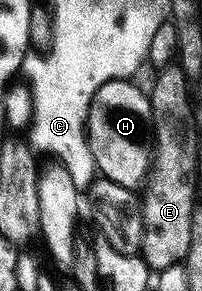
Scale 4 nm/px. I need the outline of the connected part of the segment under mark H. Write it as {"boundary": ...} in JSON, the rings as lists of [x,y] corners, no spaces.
{"boundary":[[[133,80],[109,81],[96,91],[86,117],[86,142],[90,145],[95,170],[120,187],[137,190],[152,168],[154,116],[145,88]]]}

